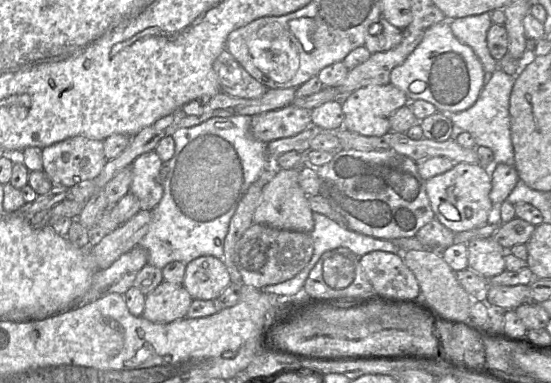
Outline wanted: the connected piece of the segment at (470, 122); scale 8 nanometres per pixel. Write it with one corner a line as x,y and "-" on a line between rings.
497,68
491,75
487,76
487,81
478,99
470,108
461,112
446,113
453,126
458,126
473,136
477,147
488,147
493,151
495,164
514,165
509,101
515,79
516,76
506,74
503,70

